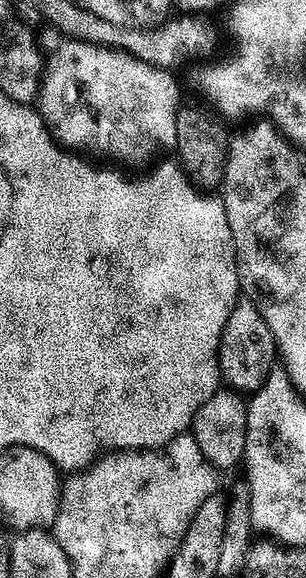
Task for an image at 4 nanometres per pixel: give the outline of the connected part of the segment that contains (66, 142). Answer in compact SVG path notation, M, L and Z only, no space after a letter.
M64 39L45 62L36 107L61 148L94 153L126 165L142 165L162 153L173 152L177 145L177 115L182 102L174 76L171 70L154 67L123 50Z

